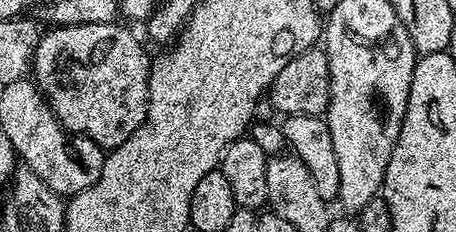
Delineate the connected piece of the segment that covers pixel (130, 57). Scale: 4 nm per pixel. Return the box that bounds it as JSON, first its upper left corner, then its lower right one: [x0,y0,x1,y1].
[31,22,151,149]

